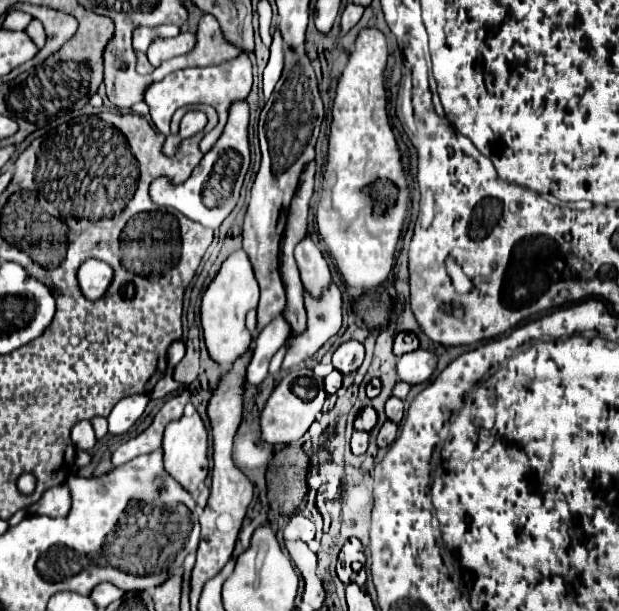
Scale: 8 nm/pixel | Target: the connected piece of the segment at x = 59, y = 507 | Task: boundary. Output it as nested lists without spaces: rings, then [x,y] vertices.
[[[57,485],[47,489],[41,499],[29,508],[32,515],[46,515],[49,517],[65,517],[71,509],[71,493],[69,485]]]

